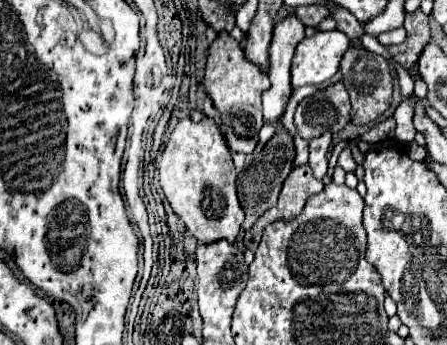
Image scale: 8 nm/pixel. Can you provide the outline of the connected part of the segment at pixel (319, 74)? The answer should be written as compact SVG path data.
M318 31L316 35L302 39L296 47L290 85L292 89L302 85L320 85L328 81L340 67L340 59L350 47L350 39L342 31Z

